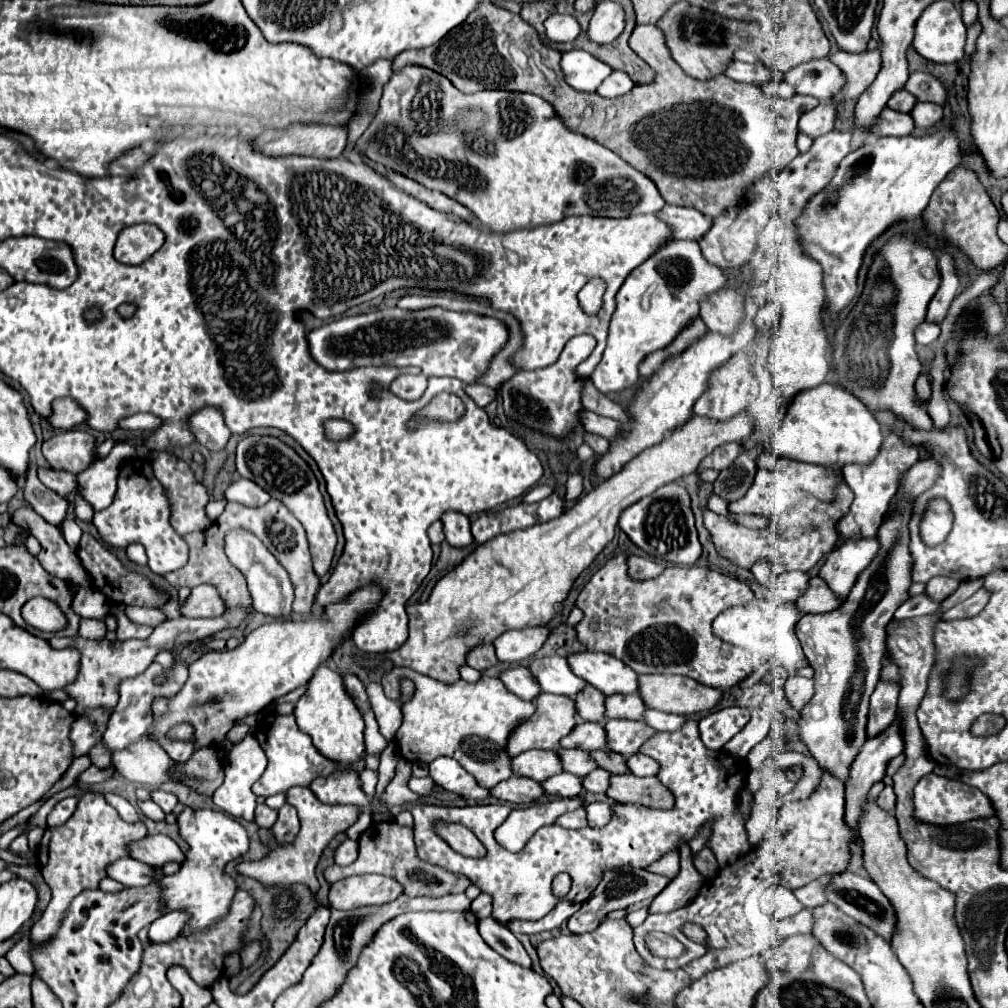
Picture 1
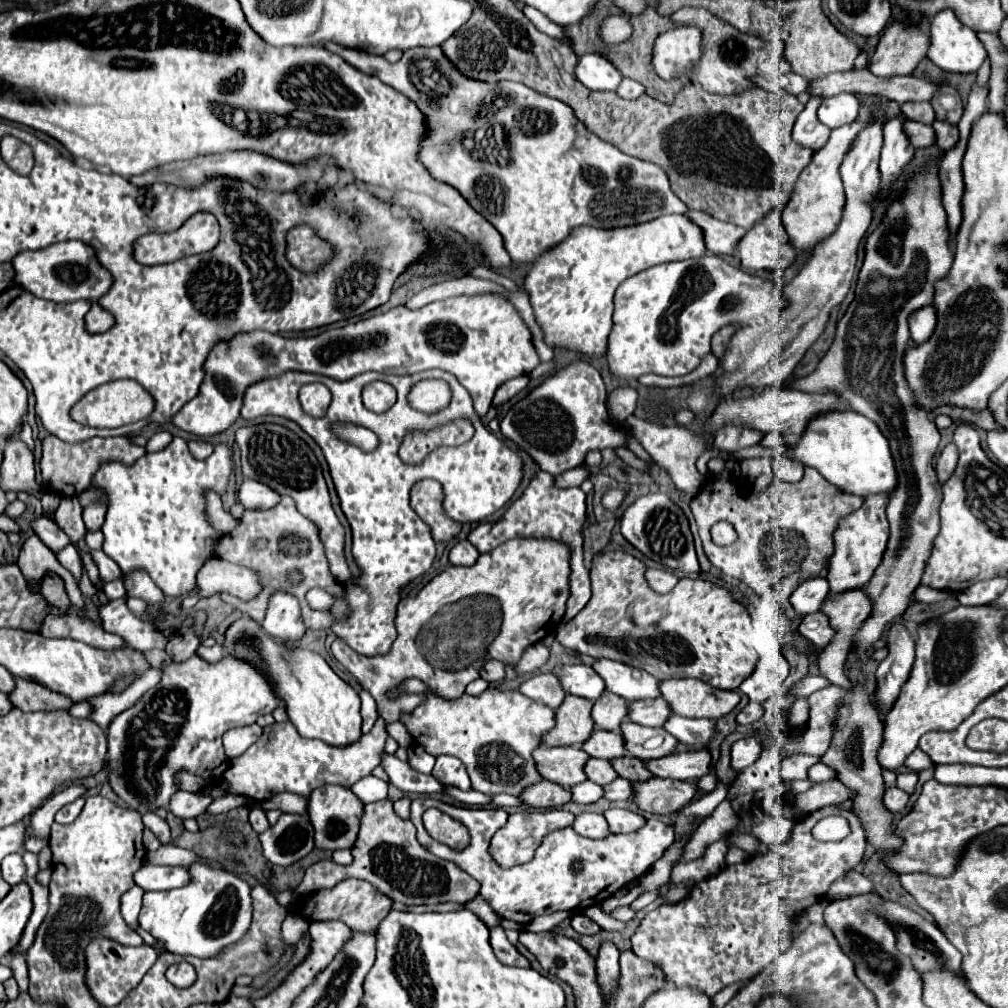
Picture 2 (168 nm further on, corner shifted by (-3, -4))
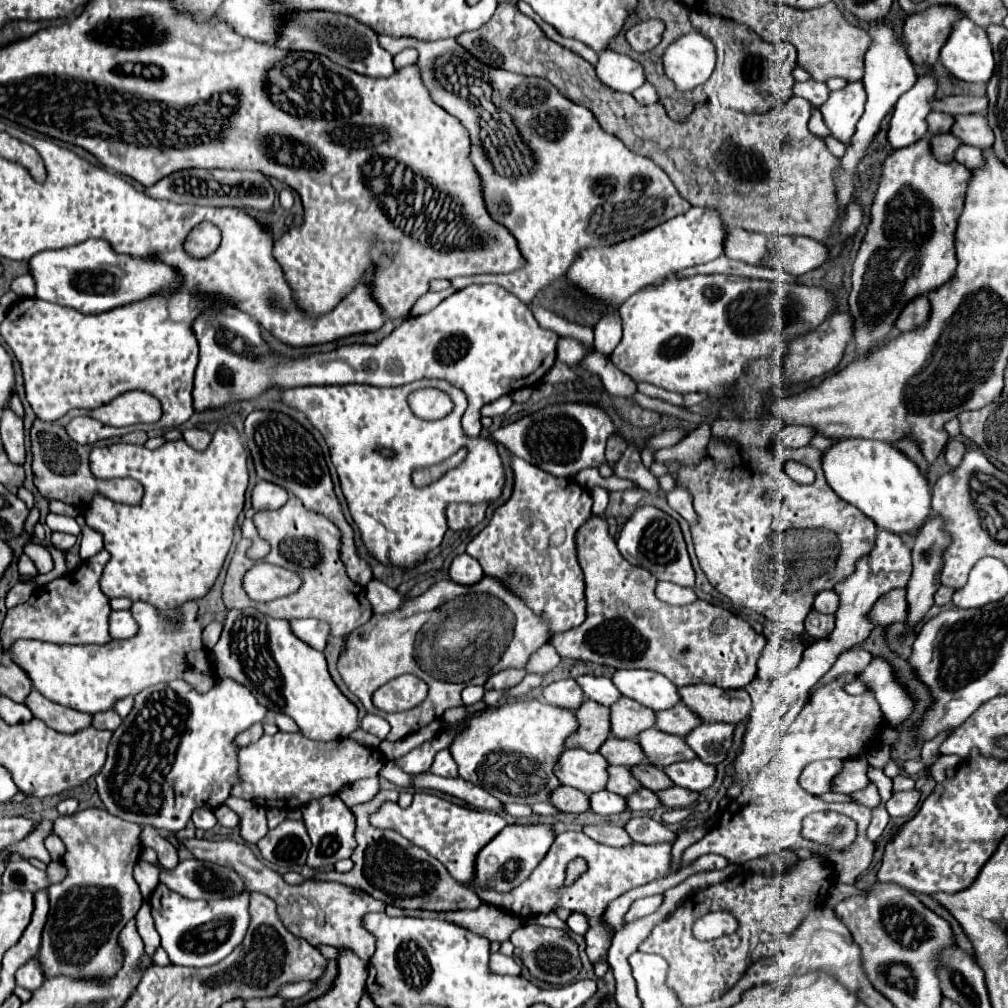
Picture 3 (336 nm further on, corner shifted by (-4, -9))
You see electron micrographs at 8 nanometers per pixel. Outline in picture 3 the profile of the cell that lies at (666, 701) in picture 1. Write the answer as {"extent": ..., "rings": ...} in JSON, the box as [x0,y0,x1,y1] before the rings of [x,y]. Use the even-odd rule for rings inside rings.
{"extent":[678,683,752,723],"rings":[[[698,683],[698,685],[682,687],[678,689],[678,693],[680,693],[680,699],[686,703],[686,707],[694,709],[694,713],[702,721],[738,723],[752,709],[750,695],[744,689],[724,691],[716,685]]]}

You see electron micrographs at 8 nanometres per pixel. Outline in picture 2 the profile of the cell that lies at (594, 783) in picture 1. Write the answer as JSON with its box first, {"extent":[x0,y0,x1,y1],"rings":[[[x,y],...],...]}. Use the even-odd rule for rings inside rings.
{"extent":[605,778,633,800],"rings":[[[625,778],[613,780],[613,784],[605,786],[605,798],[607,800],[631,800],[633,798],[633,784]]]}

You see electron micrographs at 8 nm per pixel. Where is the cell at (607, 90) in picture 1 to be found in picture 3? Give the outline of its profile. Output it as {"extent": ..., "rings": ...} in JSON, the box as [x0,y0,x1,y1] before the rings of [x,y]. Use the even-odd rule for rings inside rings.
{"extent":[632,83,658,103],"rings":[[[644,83],[642,87],[638,87],[634,93],[632,93],[632,97],[638,101],[638,103],[656,103],[658,101],[658,95],[656,95],[656,89],[652,87],[652,85],[648,85],[648,83]]]}

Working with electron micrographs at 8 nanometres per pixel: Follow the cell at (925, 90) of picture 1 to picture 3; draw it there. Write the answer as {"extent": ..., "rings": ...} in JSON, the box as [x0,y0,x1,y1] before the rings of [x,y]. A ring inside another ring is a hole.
{"extent":[950,115,994,149],"rings":[[[954,115],[954,129],[950,129],[954,137],[958,137],[964,145],[974,145],[980,149],[988,149],[994,143],[994,133],[988,127],[984,115]]]}

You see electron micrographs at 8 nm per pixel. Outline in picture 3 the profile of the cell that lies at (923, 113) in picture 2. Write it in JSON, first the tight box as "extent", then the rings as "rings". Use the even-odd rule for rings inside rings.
{"extent":[926,111,954,133],"rings":[[[932,111],[932,113],[926,117],[926,121],[928,121],[928,131],[930,131],[930,133],[948,133],[950,127],[952,127],[952,123],[954,123],[952,115],[948,115],[948,113],[938,113],[938,111]]]}

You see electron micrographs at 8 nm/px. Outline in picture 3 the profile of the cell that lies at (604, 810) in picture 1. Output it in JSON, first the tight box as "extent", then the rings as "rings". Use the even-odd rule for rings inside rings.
{"extent":[624,817,676,843],"rings":[[[632,817],[626,825],[624,825],[626,833],[636,841],[636,843],[662,843],[662,841],[674,841],[676,833],[672,833],[670,829],[666,829],[666,825],[656,823],[650,817]]]}

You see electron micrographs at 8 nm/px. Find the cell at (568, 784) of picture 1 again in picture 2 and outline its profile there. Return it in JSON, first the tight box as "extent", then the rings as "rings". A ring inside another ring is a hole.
{"extent":[571,780,605,804],"rings":[[[585,780],[577,786],[573,786],[571,792],[573,792],[573,800],[579,802],[579,804],[593,804],[605,794],[603,788],[599,784],[593,784],[591,780]]]}

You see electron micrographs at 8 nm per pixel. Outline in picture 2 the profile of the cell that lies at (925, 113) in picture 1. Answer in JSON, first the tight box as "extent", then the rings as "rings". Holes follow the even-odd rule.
{"extent":[933,120,959,152],"rings":[[[935,120],[933,122],[933,128],[937,132],[937,146],[943,152],[947,152],[949,148],[955,148],[957,146],[957,142],[959,142],[959,130],[957,130],[957,126],[945,124],[941,120]]]}

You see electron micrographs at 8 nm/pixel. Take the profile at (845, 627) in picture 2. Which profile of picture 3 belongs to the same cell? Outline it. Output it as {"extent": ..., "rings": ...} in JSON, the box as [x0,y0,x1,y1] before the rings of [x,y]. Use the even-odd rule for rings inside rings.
{"extent":[870,589,906,625],"rings":[[[894,589],[886,595],[882,595],[876,603],[874,609],[870,609],[870,621],[874,625],[892,625],[892,623],[904,623],[906,621],[906,591],[904,589]]]}

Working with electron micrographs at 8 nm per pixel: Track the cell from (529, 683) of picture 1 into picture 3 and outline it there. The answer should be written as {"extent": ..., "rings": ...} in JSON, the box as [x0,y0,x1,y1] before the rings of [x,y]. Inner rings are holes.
{"extent":[542,679,584,709],"rings":[[[574,679],[554,681],[544,687],[542,695],[544,695],[546,703],[552,703],[552,705],[564,707],[564,709],[576,709],[584,697],[582,689],[578,687],[578,683]]]}

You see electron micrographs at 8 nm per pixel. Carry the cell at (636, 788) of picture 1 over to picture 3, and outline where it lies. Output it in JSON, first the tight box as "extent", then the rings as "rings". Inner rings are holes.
{"extent":[656,787,698,809],"rings":[[[670,787],[664,791],[656,791],[656,797],[660,799],[660,803],[668,809],[680,809],[680,807],[690,807],[692,803],[696,803],[698,793],[684,789],[684,787]]]}

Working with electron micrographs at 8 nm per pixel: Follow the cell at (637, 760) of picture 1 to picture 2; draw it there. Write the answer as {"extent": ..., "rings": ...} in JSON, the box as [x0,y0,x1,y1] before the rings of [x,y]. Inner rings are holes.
{"extent":[647,750,711,780],"rings":[[[707,750],[695,752],[675,752],[673,756],[663,756],[657,760],[647,760],[647,768],[659,778],[675,780],[699,780],[709,772],[711,754]]]}

